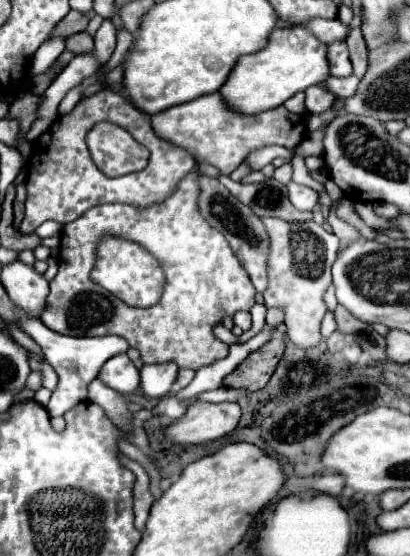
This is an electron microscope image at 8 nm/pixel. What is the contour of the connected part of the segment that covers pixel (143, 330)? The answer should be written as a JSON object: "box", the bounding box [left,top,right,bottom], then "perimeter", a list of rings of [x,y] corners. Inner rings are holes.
{"box":[40,170,256,370],"perimeter":[[[194,170],[184,176],[176,192],[160,204],[148,208],[100,204],[64,226],[58,274],[50,282],[46,308],[40,314],[50,330],[68,336],[118,334],[126,338],[132,348],[140,350],[144,364],[174,362],[178,368],[198,370],[228,354],[228,344],[212,334],[212,326],[222,322],[224,314],[232,316],[238,310],[250,310],[254,306],[256,288],[224,234],[208,226],[198,212],[196,202],[200,190],[196,174]],[[104,234],[136,240],[156,254],[156,258],[168,258],[168,284],[158,304],[150,308],[132,308],[90,280],[94,250],[98,238]]]}

